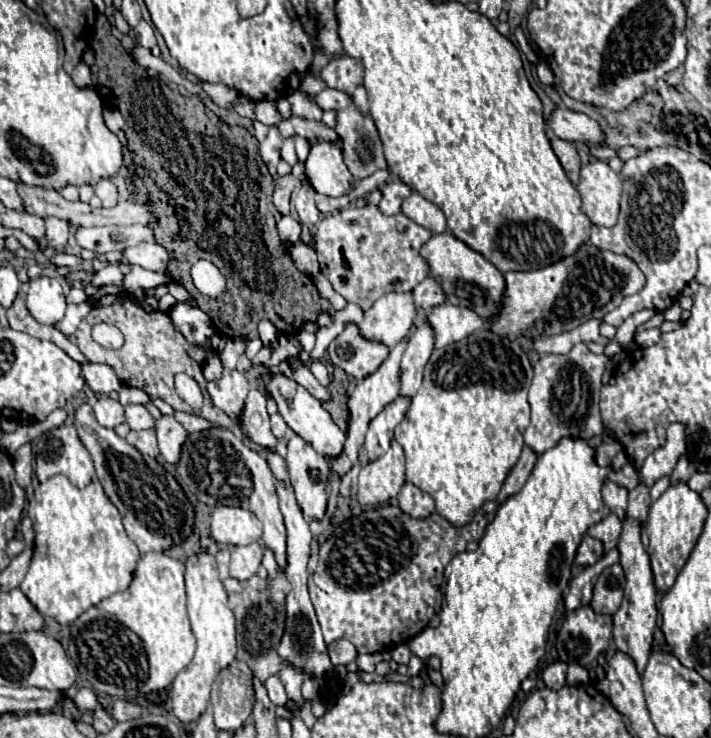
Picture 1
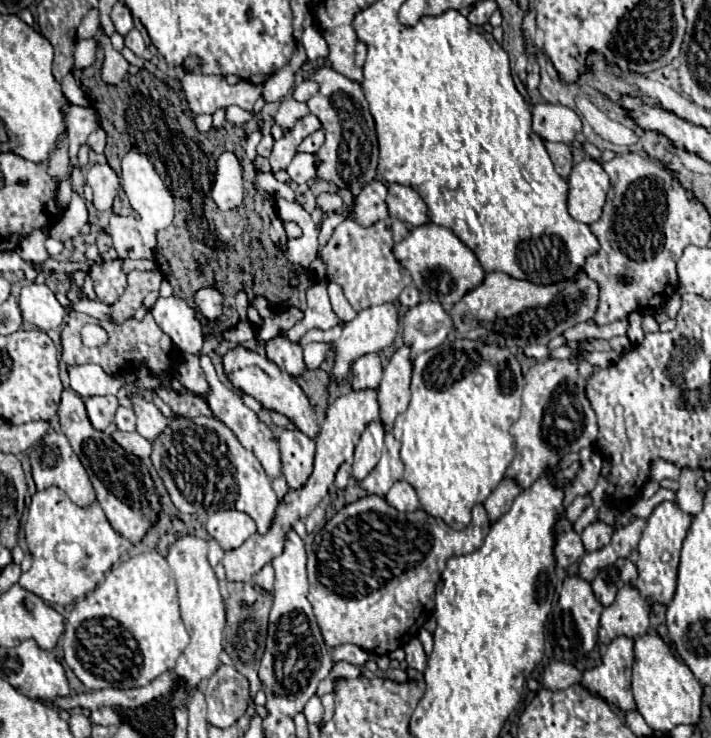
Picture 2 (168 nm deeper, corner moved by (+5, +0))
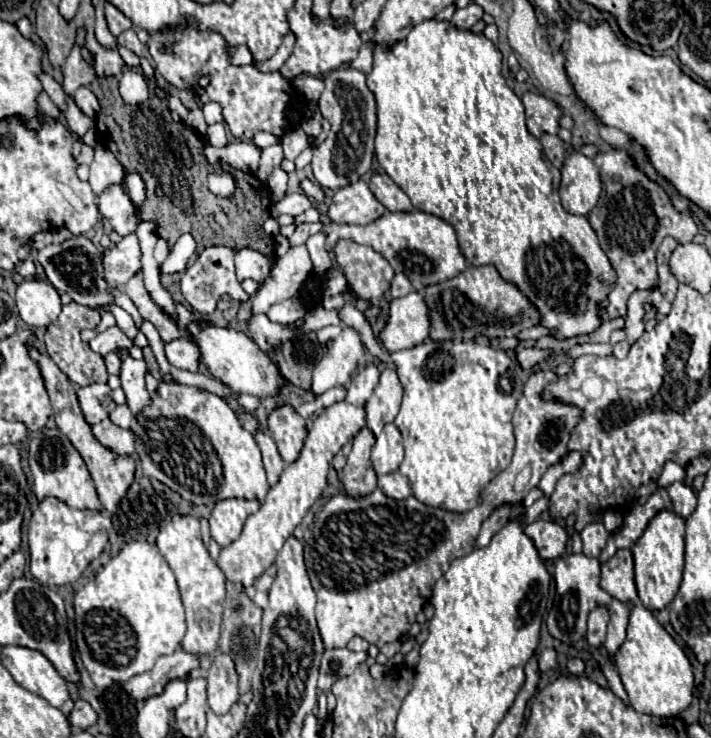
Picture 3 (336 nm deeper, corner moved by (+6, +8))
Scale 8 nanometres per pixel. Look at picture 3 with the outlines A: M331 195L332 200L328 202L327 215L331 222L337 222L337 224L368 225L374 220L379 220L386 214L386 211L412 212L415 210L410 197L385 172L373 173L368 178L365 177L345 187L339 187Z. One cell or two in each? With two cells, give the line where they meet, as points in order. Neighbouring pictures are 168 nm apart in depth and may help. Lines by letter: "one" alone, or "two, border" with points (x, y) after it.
A: two, border (368, 178), (368, 184), (373, 195), (387, 210)

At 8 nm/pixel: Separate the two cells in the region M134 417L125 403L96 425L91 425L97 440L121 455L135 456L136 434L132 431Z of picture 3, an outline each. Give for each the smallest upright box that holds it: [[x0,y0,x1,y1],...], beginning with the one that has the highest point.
[[109,403,134,429],[91,418,136,456]]

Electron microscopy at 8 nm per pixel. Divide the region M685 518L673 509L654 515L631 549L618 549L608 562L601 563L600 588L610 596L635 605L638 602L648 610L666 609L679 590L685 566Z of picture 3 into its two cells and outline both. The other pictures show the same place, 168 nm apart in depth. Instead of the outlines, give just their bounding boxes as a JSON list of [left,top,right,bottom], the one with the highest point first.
[[631,509,685,610],[600,549,639,605]]

